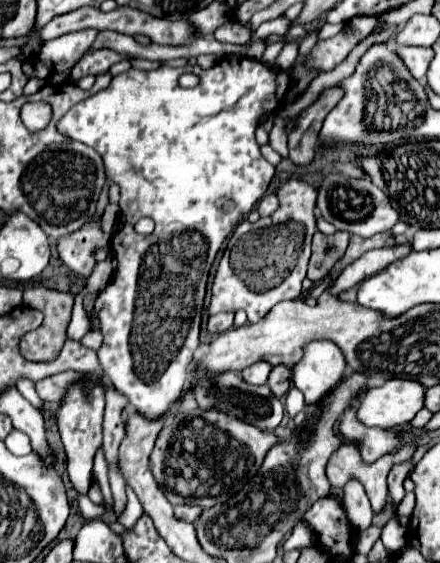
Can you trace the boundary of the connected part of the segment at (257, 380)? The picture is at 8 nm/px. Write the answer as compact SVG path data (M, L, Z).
M259 361L259 363L243 369L243 371L241 371L241 379L243 379L245 383L251 383L251 385L265 385L269 373L271 373L271 365Z

